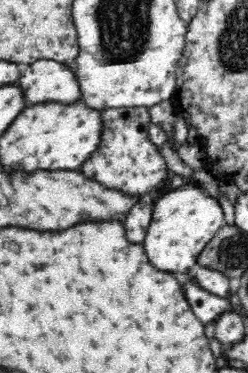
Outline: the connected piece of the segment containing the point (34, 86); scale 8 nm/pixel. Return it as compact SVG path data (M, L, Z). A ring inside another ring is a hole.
M38 60L19 66L19 86L29 104L61 102L64 105L82 100L81 87L76 75L56 60Z

